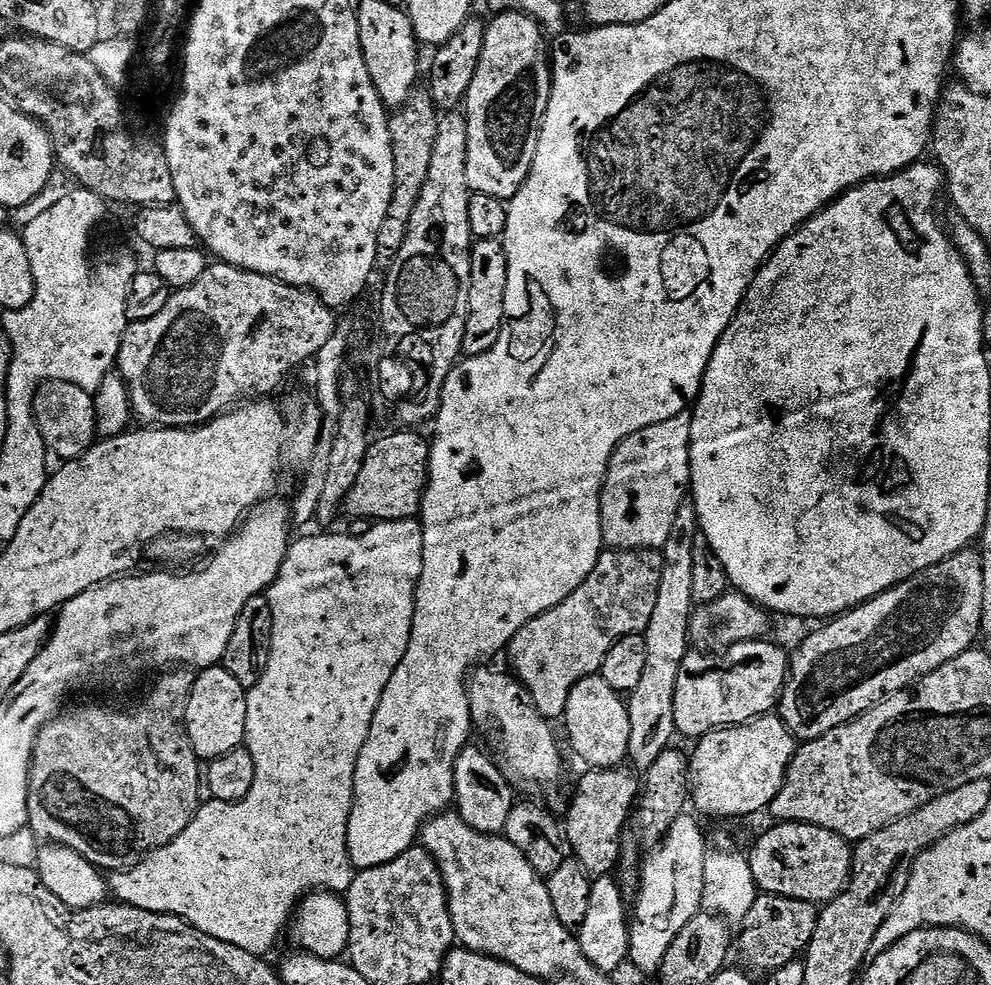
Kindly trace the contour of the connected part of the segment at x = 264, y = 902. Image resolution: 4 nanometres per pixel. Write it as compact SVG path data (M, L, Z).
M419 519L385 520L373 523L370 534L361 536L304 536L301 540L293 539L288 546L288 553L276 575L276 581L267 590L270 610L274 613L274 630L272 631L272 649L270 662L266 666L266 674L257 684L247 689L248 705L246 706L246 734L244 744L250 758L254 758L254 786L250 786L250 794L236 804L227 804L221 800L212 800L210 806L202 806L194 814L190 826L174 838L166 846L149 852L140 863L122 872L111 873L110 892L121 904L129 904L138 910L166 912L180 920L187 920L192 927L202 930L202 934L210 934L210 938L218 938L218 942L226 942L254 954L258 958L267 957L268 951L276 944L280 935L285 935L295 913L296 905L305 896L317 891L327 890L333 894L347 893L348 887L356 877L357 869L350 858L348 849L348 827L354 802L354 774L358 766L358 754L362 746L366 746L366 738L370 734L370 726L374 722L374 714L378 710L378 702L382 702L382 694L386 690L386 682L398 670L398 662L406 654L410 646L410 630L414 622L414 606L416 605L416 587L422 574L422 558L424 557L424 525Z

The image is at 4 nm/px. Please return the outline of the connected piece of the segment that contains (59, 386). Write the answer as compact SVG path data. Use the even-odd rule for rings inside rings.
M48 380L45 384L41 384L33 400L34 418L37 420L37 428L41 431L42 438L45 440L47 451L53 457L56 455L57 461L60 462L77 460L79 456L86 454L86 450L90 450L92 445L96 443L98 439L97 411L98 404L92 394L82 390L79 386L61 380Z

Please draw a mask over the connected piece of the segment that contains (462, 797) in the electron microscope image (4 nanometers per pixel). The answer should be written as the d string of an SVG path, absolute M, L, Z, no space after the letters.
M469 746L454 762L454 801L456 811L471 829L488 835L501 835L516 803L516 794L495 759L491 760L480 748Z

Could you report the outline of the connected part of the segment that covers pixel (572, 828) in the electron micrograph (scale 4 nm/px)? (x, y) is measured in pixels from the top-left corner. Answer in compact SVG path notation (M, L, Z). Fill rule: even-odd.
M631 767L593 769L576 784L576 793L568 804L568 817L563 817L562 827L571 855L588 872L589 876L613 875L620 863L622 845L625 843L624 827L629 827L634 816L642 780Z

